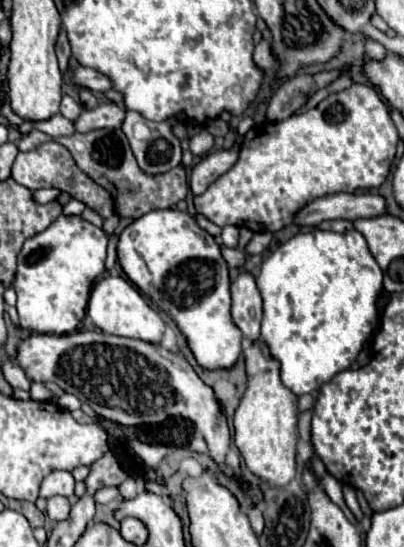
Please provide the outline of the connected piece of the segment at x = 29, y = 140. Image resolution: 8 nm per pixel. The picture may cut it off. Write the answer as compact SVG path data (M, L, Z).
M31 130L29 134L25 134L25 136L17 142L17 148L19 148L21 152L27 152L27 150L37 148L37 146L43 144L43 142L49 142L49 140L51 140L51 136L43 134L43 132L39 132L39 130Z

